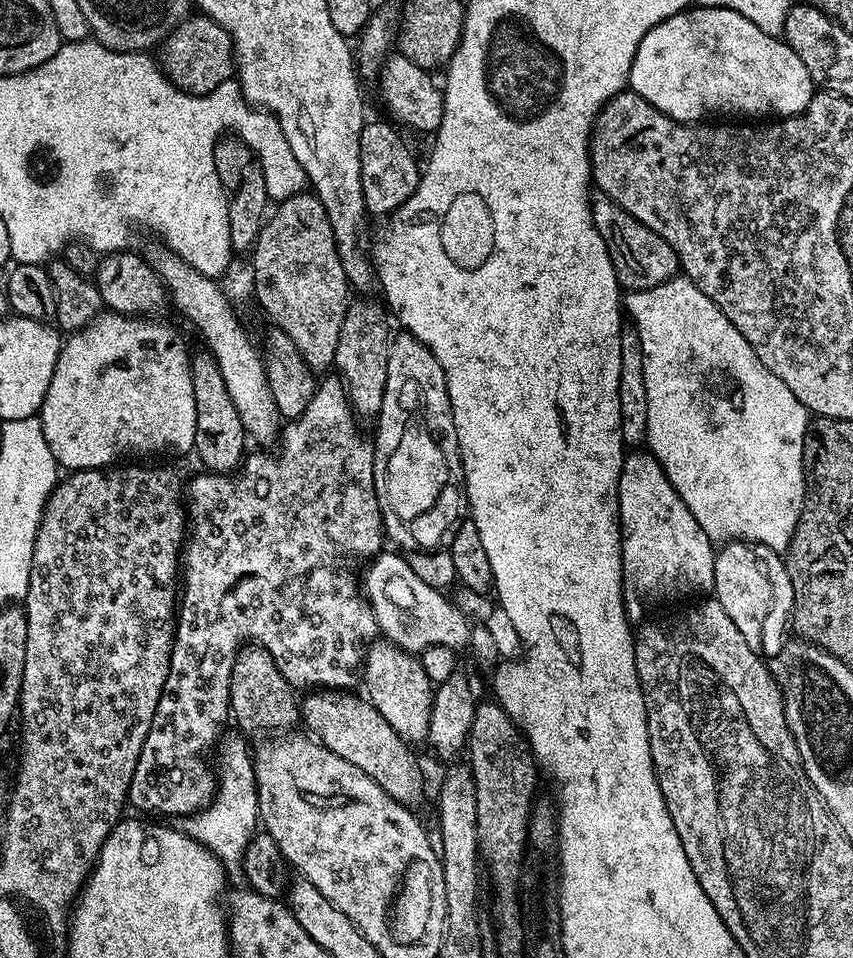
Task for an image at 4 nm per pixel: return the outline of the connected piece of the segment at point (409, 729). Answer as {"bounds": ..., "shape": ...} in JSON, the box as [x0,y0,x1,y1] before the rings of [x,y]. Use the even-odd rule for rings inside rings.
{"bounds":[363,640,434,742],"shape":[[[380,640],[368,649],[367,664],[363,671],[363,679],[368,680],[370,702],[387,720],[405,742],[423,741],[428,734],[426,710],[431,709],[434,695],[434,684],[423,672],[421,661],[415,655],[401,648]]]}

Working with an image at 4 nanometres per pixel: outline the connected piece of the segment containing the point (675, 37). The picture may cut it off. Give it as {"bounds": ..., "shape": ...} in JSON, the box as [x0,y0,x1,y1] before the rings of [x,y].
{"bounds":[627,6,814,124],"shape":[[[692,6],[683,12],[674,14],[644,35],[632,58],[632,64],[629,66],[627,87],[638,93],[642,98],[646,98],[646,102],[650,102],[650,106],[654,106],[662,114],[674,118],[680,124],[695,124],[707,121],[709,118],[740,118],[736,116],[768,116],[764,118],[798,116],[806,110],[806,106],[810,106],[814,95],[810,70],[806,70],[802,58],[798,58],[798,54],[794,54],[794,50],[790,50],[790,46],[784,43],[780,36],[771,36],[762,30],[758,30],[758,26],[754,26],[754,22],[750,22],[750,18],[742,18],[742,14],[734,14],[734,10],[703,6],[697,6],[697,8]]]}

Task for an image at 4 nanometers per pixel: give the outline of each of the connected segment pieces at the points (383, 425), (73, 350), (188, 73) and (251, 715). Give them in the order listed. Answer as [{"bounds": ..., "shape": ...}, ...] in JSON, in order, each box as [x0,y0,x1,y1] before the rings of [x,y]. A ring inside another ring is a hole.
[{"bounds":[374,334,462,526],"shape":[[[400,334],[400,337],[393,342],[392,349],[387,349],[386,355],[388,358],[388,377],[386,378],[384,395],[379,397],[378,421],[380,420],[380,429],[376,432],[376,444],[374,440],[374,456],[384,456],[383,464],[388,464],[388,492],[392,492],[392,504],[396,504],[396,516],[400,516],[400,520],[412,520],[412,525],[418,526],[418,524],[424,524],[424,520],[417,522],[416,516],[424,516],[424,512],[428,512],[428,508],[432,508],[432,500],[436,500],[436,504],[440,504],[440,500],[444,500],[444,492],[449,492],[453,497],[457,495],[457,485],[462,480],[460,447],[458,446],[458,438],[452,421],[452,407],[446,390],[446,378],[442,366],[438,366],[438,358],[434,358],[434,354],[426,345],[407,334]]]},{"bounds":[38,314,195,470],"shape":[[[102,314],[80,332],[71,333],[63,341],[62,351],[54,366],[54,374],[50,378],[50,386],[46,390],[46,398],[38,413],[44,437],[50,446],[52,456],[61,469],[87,470],[89,468],[107,469],[119,465],[127,456],[156,456],[159,452],[173,452],[180,456],[183,452],[191,453],[195,446],[195,402],[194,386],[192,385],[192,365],[190,356],[184,353],[182,345],[168,328],[160,324],[151,324],[148,318],[133,318],[119,314]]]},{"bounds":[162,14,238,94],"shape":[[[203,14],[186,19],[162,45],[162,66],[177,87],[193,94],[212,92],[219,84],[233,79],[238,72],[236,43],[218,22]]]},{"bounds":[230,646,302,738],"shape":[[[248,646],[239,653],[238,657],[236,657],[236,661],[234,662],[233,666],[232,681],[230,682],[230,698],[232,699],[232,715],[234,717],[234,724],[245,737],[250,738],[250,736],[272,736],[268,738],[276,738],[279,737],[281,734],[291,733],[288,731],[290,731],[296,723],[300,724],[302,720],[302,708],[299,703],[298,705],[296,705],[296,696],[294,693],[296,692],[294,691],[293,686],[289,684],[287,678],[279,672],[278,666],[272,660],[271,655],[265,652],[264,648],[259,646]]]}]

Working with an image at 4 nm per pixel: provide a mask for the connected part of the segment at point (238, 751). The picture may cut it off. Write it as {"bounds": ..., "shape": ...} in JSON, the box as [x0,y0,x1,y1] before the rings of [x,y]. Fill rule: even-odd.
{"bounds":[182,744,260,862],"shape":[[[232,744],[232,752],[229,756],[223,757],[224,772],[222,768],[222,779],[218,784],[218,793],[215,800],[204,809],[185,819],[182,824],[182,831],[192,839],[204,843],[216,856],[225,862],[231,860],[239,861],[248,851],[249,844],[252,843],[253,836],[258,831],[258,821],[260,820],[260,805],[256,794],[256,770],[253,757],[248,757],[249,745]]]}

